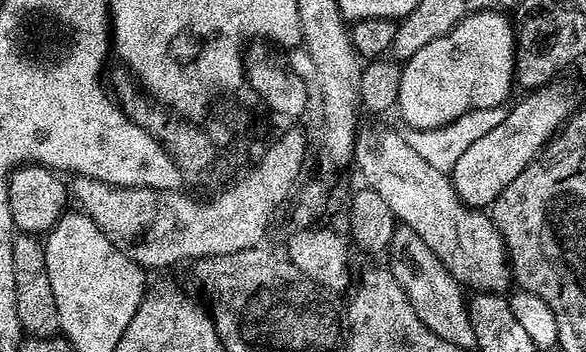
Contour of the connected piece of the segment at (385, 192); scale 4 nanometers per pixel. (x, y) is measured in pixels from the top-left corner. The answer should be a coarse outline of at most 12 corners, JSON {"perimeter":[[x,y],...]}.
{"perimeter":[[388,126],[355,169],[472,292],[510,286],[504,237]]}

